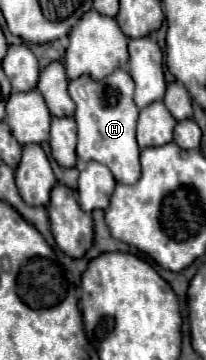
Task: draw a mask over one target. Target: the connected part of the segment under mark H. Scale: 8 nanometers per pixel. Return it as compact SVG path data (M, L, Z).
M116 69L104 79L88 79L88 75L82 75L70 81L70 97L76 103L78 159L106 165L118 183L136 183L140 179L140 149L136 143L138 107L132 93L134 83L124 69Z

